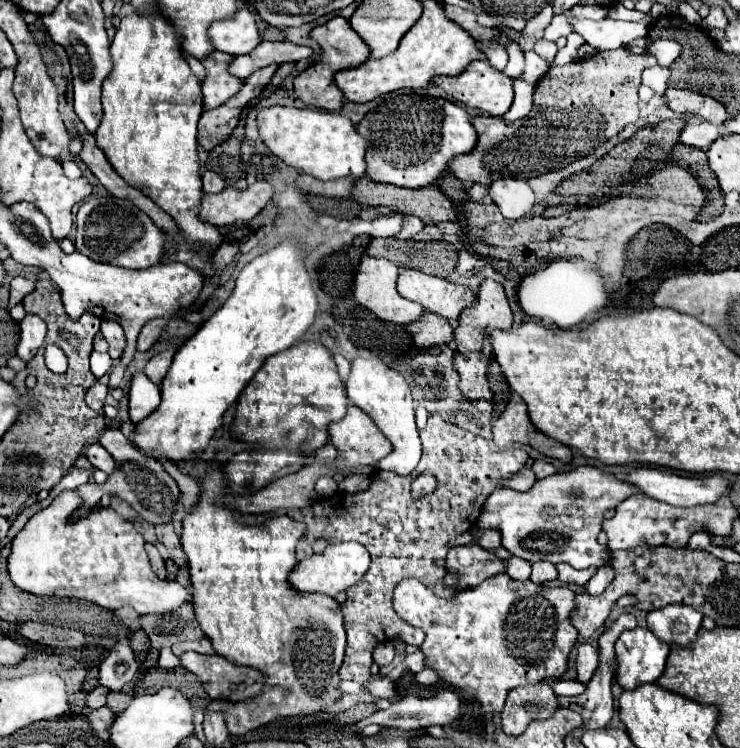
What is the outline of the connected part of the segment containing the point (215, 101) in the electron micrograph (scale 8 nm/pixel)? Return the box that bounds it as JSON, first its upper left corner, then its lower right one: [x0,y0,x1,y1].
[202,51,244,109]

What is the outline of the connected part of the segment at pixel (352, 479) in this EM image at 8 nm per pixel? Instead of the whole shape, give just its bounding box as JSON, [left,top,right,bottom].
[338,475,370,493]

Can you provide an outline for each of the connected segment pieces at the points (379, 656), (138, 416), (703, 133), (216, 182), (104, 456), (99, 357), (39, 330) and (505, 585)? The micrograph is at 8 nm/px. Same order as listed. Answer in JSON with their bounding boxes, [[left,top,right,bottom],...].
[[374,641,394,667],[128,371,160,423],[680,121,724,151],[202,169,226,193],[86,443,116,473],[90,351,112,379],[16,315,48,361],[394,573,578,713]]

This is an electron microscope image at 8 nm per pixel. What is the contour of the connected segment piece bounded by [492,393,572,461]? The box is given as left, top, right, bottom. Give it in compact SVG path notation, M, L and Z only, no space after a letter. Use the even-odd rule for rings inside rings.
M512 393L504 413L498 417L498 421L494 423L494 443L498 447L504 447L508 443L528 443L534 449L538 449L540 453L548 455L548 457L556 457L560 461L570 461L572 459L572 451L568 445L544 435L542 431L538 431L530 417L528 417L528 409L526 403L520 395Z

